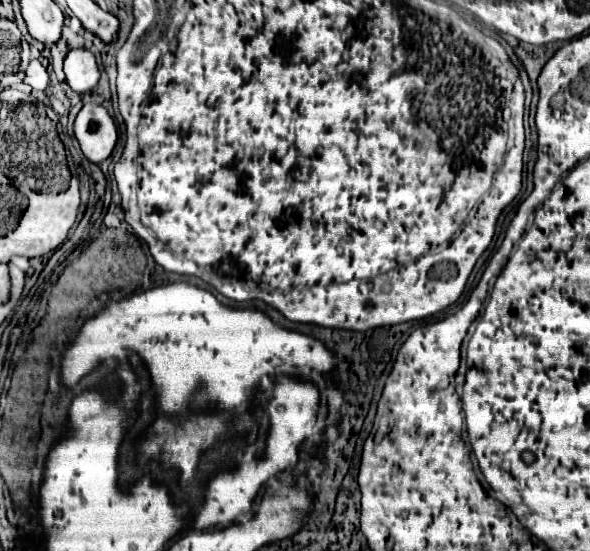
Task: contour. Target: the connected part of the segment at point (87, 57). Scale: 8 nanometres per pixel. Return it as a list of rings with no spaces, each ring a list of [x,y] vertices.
[[[69,50],[63,60],[65,80],[77,80],[79,86],[97,86],[99,66],[89,50]]]

